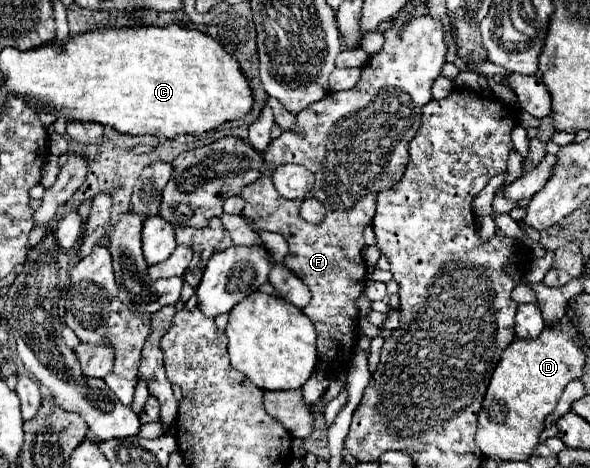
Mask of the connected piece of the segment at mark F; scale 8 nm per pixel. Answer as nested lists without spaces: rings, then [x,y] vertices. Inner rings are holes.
[[[421,16],[407,20],[401,28],[385,28],[383,32],[385,44],[383,48],[371,56],[371,62],[363,68],[361,80],[351,90],[341,92],[329,92],[323,100],[311,104],[311,108],[303,110],[297,116],[297,124],[303,134],[283,132],[279,138],[271,140],[267,154],[263,154],[263,160],[267,162],[267,170],[247,188],[241,190],[241,198],[245,200],[243,216],[247,216],[251,222],[259,226],[259,230],[269,230],[281,234],[289,244],[289,254],[283,260],[283,266],[295,270],[295,274],[301,276],[301,280],[309,286],[313,298],[303,308],[303,314],[311,318],[315,330],[317,330],[317,352],[325,364],[331,368],[347,366],[353,350],[359,340],[359,310],[355,308],[357,296],[365,288],[365,274],[367,266],[363,262],[363,228],[371,224],[375,216],[375,202],[377,194],[381,190],[389,190],[395,186],[395,182],[401,180],[407,160],[409,160],[409,142],[419,130],[419,118],[421,108],[431,100],[431,86],[437,80],[443,64],[447,46],[443,40],[443,24],[433,16]],[[283,164],[301,164],[309,172],[315,174],[315,188],[311,190],[311,196],[321,200],[321,204],[327,210],[325,220],[319,226],[307,224],[301,216],[301,198],[287,200],[283,198],[271,180],[271,170],[279,168]]]

